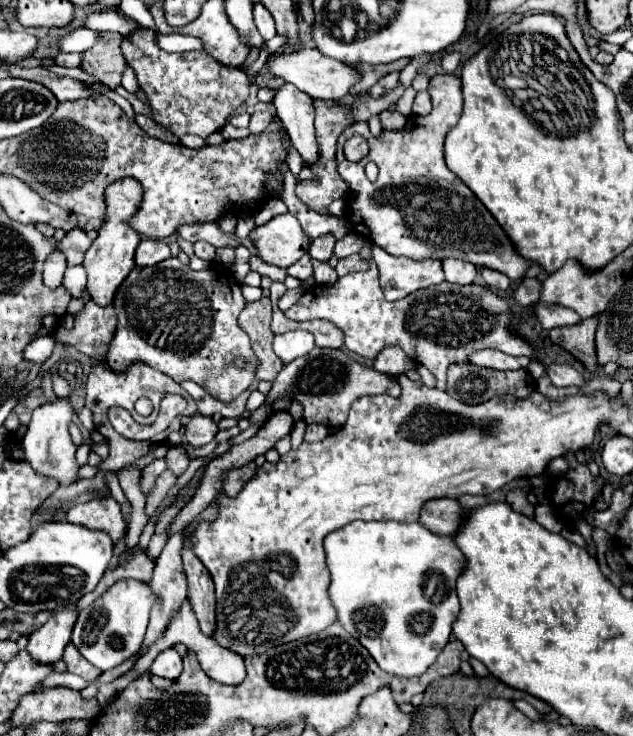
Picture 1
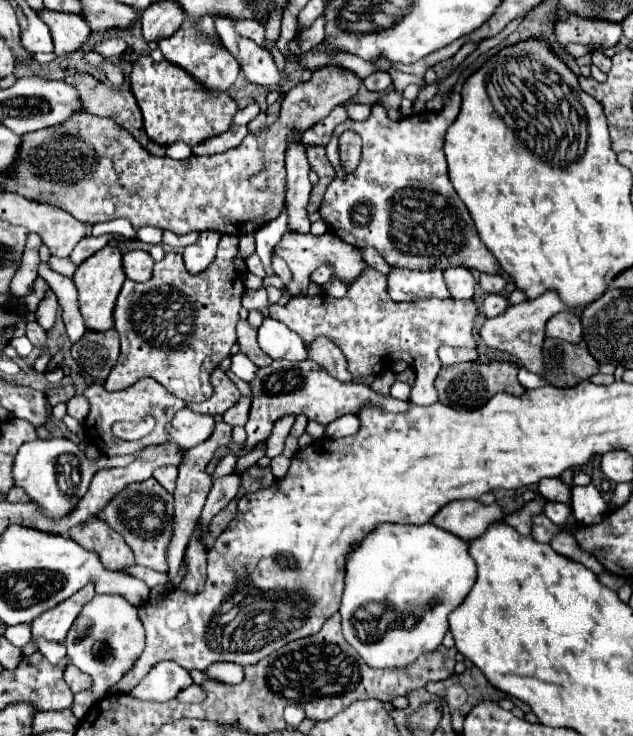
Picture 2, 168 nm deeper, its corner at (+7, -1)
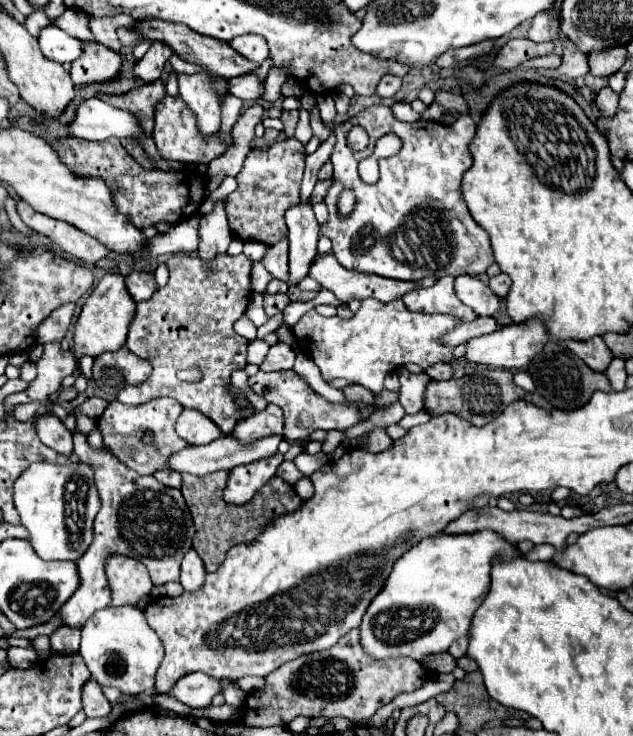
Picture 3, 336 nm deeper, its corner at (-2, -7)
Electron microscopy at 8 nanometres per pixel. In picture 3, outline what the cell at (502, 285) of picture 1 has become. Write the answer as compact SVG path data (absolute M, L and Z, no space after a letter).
M499 273L495 277L489 277L489 287L495 295L499 297L505 297L509 293L509 287L511 287L511 279L505 275L505 273Z

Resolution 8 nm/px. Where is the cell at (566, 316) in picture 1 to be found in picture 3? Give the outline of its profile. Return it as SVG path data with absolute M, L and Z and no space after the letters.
M595 337L589 341L567 341L565 345L579 359L583 359L587 367L591 367L597 373L605 373L605 369L609 367L609 363L613 359L609 347L603 343L601 337Z

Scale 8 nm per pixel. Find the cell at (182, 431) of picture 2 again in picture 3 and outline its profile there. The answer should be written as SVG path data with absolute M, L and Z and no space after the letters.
M183 409L177 419L177 433L191 445L207 445L221 437L219 427L215 427L209 417L195 409Z

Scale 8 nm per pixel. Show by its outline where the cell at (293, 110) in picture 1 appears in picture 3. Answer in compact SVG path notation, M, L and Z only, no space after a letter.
M311 203L295 205L287 211L289 227L289 285L299 285L309 275L309 267L317 257L319 223L311 211Z

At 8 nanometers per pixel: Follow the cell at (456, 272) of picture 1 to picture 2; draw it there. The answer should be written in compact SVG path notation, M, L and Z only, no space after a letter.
M450 267L444 271L444 281L454 299L470 299L474 295L474 277L470 269Z

